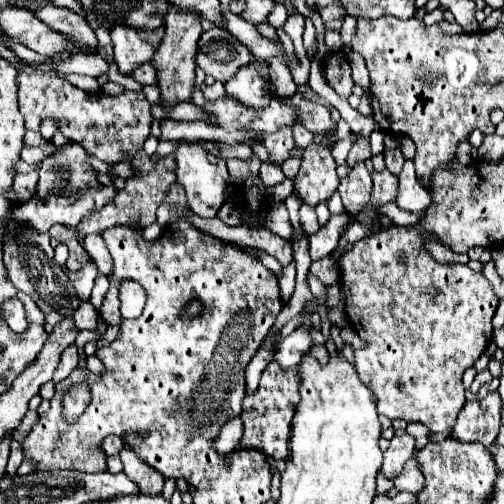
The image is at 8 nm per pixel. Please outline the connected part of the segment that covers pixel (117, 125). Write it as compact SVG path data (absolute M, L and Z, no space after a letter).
M18 74L18 100L20 108L26 114L58 120L58 128L68 140L82 144L90 154L108 164L122 162L120 152L136 152L150 136L150 102L144 98L142 92L126 90L120 96L104 96L96 92L90 96L56 76Z

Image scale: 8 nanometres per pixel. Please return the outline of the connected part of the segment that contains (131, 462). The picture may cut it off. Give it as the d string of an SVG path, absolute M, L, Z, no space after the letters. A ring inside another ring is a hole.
M128 446L122 448L120 460L124 464L124 474L140 486L142 494L160 494L162 492L164 476L156 474L156 470L152 470L152 466L148 466L146 462L140 462L140 458L136 458L132 448Z

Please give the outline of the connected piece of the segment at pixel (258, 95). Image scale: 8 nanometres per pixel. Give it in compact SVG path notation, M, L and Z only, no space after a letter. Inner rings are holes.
M254 58L252 66L242 66L238 74L226 82L226 92L246 106L268 106L270 92L266 74L270 74L268 62L262 58Z

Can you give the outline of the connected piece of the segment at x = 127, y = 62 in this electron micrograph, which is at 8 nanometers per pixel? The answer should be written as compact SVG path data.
M114 26L110 30L110 36L112 36L112 42L114 42L114 58L116 58L116 64L120 68L120 72L124 76L128 76L136 66L148 62L154 54L154 48L150 44L146 44L140 36L138 36L138 30L132 30L132 26Z

